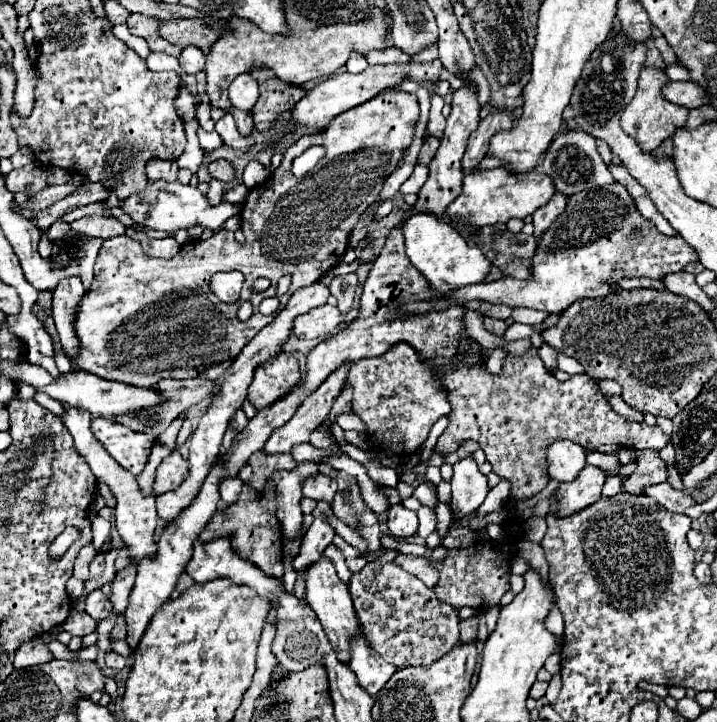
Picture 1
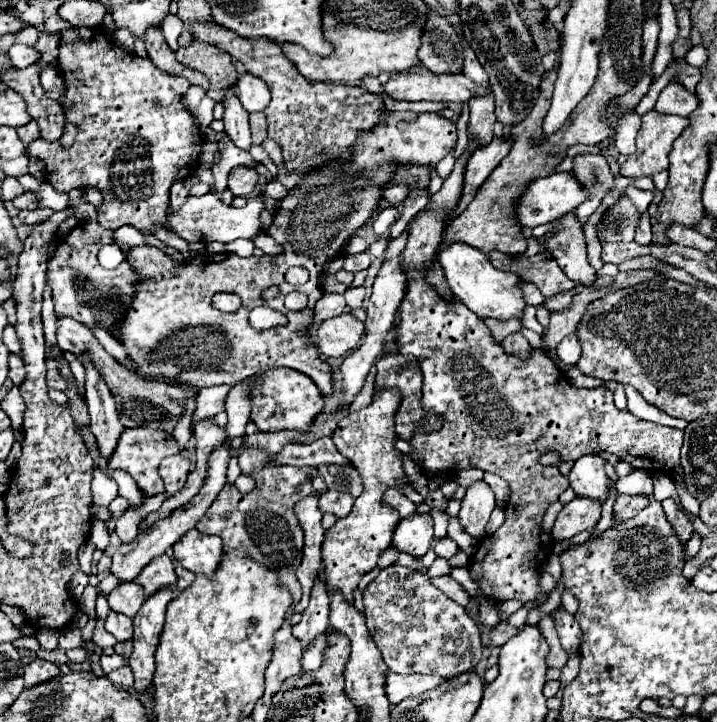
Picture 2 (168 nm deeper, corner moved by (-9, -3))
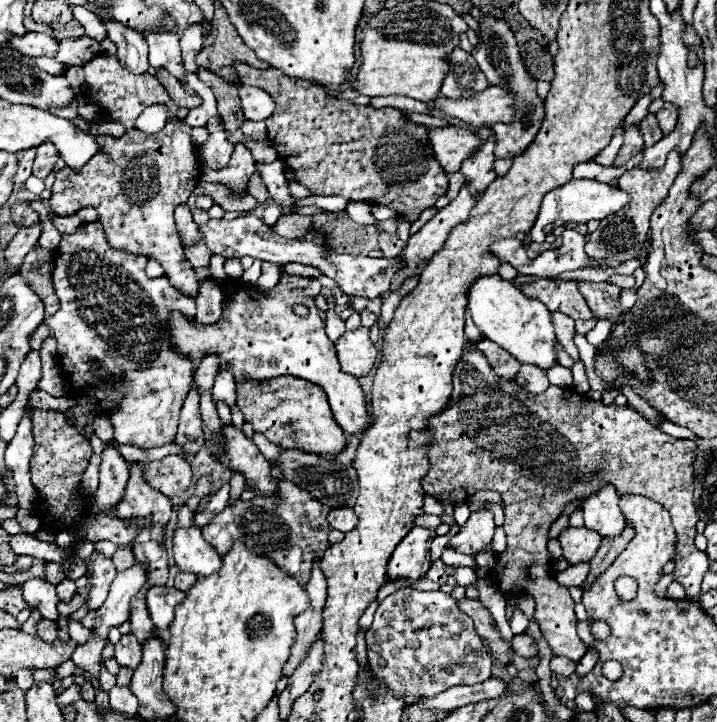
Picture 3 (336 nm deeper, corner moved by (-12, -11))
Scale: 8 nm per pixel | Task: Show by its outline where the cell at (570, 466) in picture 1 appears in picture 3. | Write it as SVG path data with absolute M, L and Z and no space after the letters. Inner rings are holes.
M604 484L582 502L584 526L602 536L618 536L624 528L624 514L618 506L618 492L612 484Z

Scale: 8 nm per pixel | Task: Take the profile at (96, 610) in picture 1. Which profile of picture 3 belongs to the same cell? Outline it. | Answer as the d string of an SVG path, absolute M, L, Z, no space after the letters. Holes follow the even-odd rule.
M132 632L124 634L120 638L120 642L116 644L116 660L118 660L118 664L136 668L136 664L140 664L140 656L142 656L142 646L136 640L136 636Z

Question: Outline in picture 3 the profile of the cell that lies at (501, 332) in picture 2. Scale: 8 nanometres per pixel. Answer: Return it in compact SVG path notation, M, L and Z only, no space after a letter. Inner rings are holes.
M482 338L482 340L478 342L478 348L486 354L486 358L488 358L488 362L492 364L496 376L514 380L514 376L516 376L516 372L518 372L518 368L520 368L520 362L518 362L512 354L504 352L498 344L494 344L494 342L488 340L488 338Z

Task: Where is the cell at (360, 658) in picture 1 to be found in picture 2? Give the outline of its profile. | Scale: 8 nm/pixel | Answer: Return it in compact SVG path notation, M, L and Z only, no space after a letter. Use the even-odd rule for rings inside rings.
M389 672L385 690L387 690L387 696L389 696L391 704L399 704L405 698L423 696L427 690L433 690L433 688L441 686L443 682L445 682L445 678L441 678L441 676L423 676L423 674L399 676L395 672Z

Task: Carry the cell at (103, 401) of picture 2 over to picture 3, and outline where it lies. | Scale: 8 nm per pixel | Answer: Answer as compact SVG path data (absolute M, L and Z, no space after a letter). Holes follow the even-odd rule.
M114 440L104 442L100 464L100 486L94 494L90 512L110 512L110 508L124 494L124 482L128 482L128 462L118 452Z

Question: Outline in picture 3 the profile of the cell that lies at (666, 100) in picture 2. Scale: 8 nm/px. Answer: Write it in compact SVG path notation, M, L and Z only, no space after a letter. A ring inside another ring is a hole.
M664 102L664 106L660 108L660 112L656 112L656 118L658 118L658 124L660 124L662 132L664 132L664 134L668 134L668 132L672 132L672 128L676 126L678 110L674 108L674 104Z

